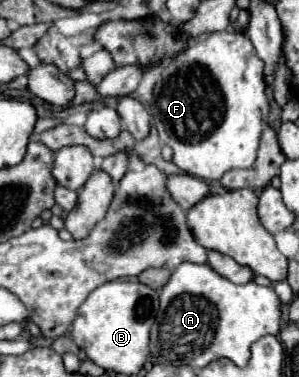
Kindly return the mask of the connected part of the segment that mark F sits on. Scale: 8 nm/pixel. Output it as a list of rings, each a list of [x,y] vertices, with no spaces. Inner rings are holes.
[[[213,32],[213,34],[207,34],[205,38],[195,38],[195,40],[189,40],[187,48],[181,50],[173,62],[167,64],[165,72],[161,74],[159,82],[155,84],[155,90],[153,90],[153,104],[151,104],[151,116],[153,116],[153,124],[159,132],[159,138],[173,148],[173,162],[185,172],[185,174],[191,174],[191,176],[197,176],[197,178],[203,178],[203,180],[219,180],[225,172],[229,170],[235,170],[235,168],[251,168],[253,162],[255,162],[255,154],[259,150],[259,138],[261,138],[261,132],[267,128],[269,124],[269,98],[265,94],[265,78],[263,78],[263,60],[255,54],[255,48],[251,46],[251,40],[243,34],[243,32]]]

